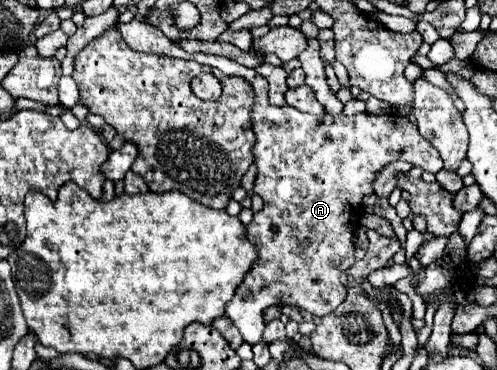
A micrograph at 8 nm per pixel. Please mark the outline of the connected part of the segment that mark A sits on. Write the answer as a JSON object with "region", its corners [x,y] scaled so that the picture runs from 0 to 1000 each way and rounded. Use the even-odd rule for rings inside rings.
{"region":[[[266,54],[258,65],[237,59],[241,92],[249,114],[278,141],[302,141],[302,146],[326,146],[326,151],[350,151],[350,157],[370,157],[370,162],[390,162],[427,184],[439,184],[451,200],[463,205],[483,205],[507,227],[515,276],[507,292],[507,351],[515,362],[515,395],[511,395],[511,438],[519,449],[519,476],[511,492],[511,519],[527,530],[531,562],[511,578],[507,600],[499,605],[499,632],[495,643],[515,665],[519,676],[519,703],[507,714],[499,741],[491,746],[487,768],[475,778],[475,800],[467,816],[455,822],[455,854],[471,870],[471,881],[483,892],[491,919],[499,930],[515,930],[527,919],[531,897],[531,870],[523,870],[523,854],[531,832],[539,827],[600,827],[628,854],[656,854],[672,843],[696,805],[696,784],[684,762],[684,735],[704,724],[712,714],[712,627],[720,605],[700,605],[700,573],[716,573],[720,551],[728,546],[732,530],[753,524],[753,486],[757,470],[777,454],[785,438],[797,432],[817,432],[829,449],[841,449],[857,465],[885,465],[889,459],[889,432],[861,389],[837,335],[829,335],[817,314],[805,308],[740,308],[724,303],[712,314],[696,308],[652,308],[644,324],[640,314],[600,303],[588,286],[543,286],[539,281],[539,249],[531,222],[515,222],[523,200],[515,189],[483,178],[479,168],[455,157],[455,151],[419,151],[419,146],[378,146],[362,124],[354,124],[346,108],[338,108],[322,76],[286,59],[286,54]]]}

